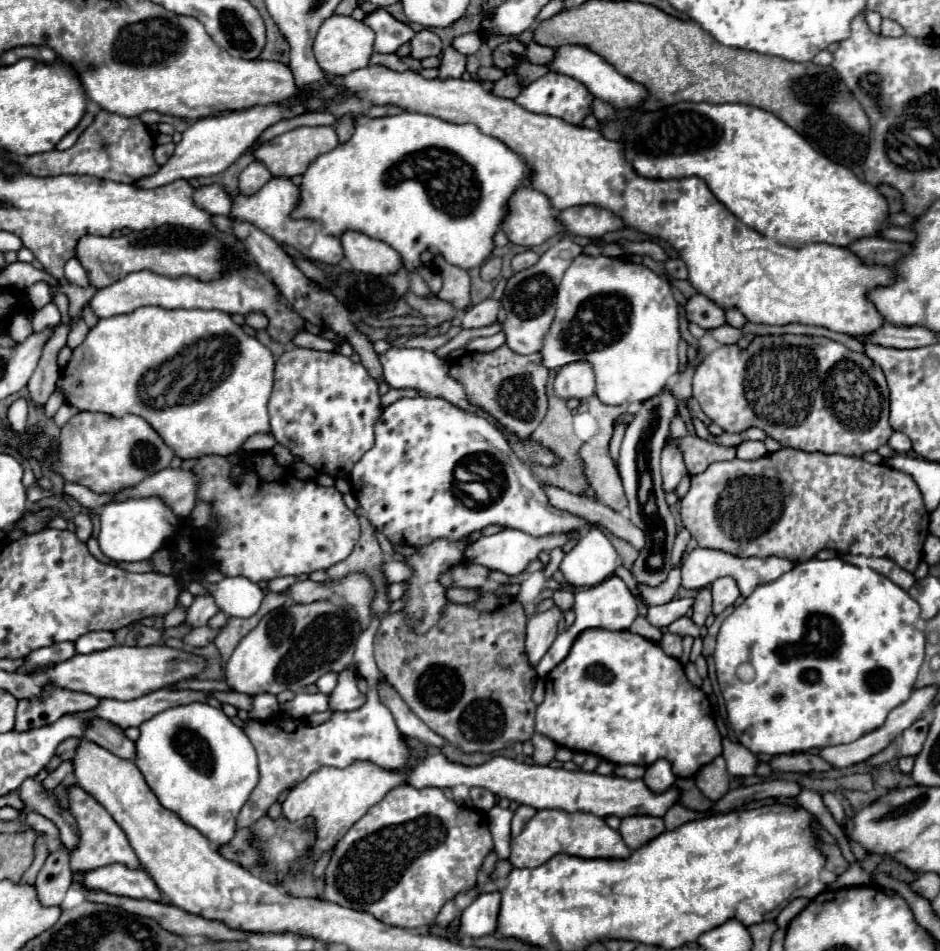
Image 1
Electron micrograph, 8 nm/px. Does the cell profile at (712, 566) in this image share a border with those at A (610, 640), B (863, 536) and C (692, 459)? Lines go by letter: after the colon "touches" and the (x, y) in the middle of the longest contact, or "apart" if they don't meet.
A: apart
B: touches (749, 556)
C: apart

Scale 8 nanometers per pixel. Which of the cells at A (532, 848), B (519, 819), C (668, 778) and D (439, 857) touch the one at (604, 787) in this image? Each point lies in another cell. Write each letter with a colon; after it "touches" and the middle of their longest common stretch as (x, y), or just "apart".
A: touches (572, 812)
B: touches (529, 805)
C: touches (653, 790)
D: touches (423, 787)

